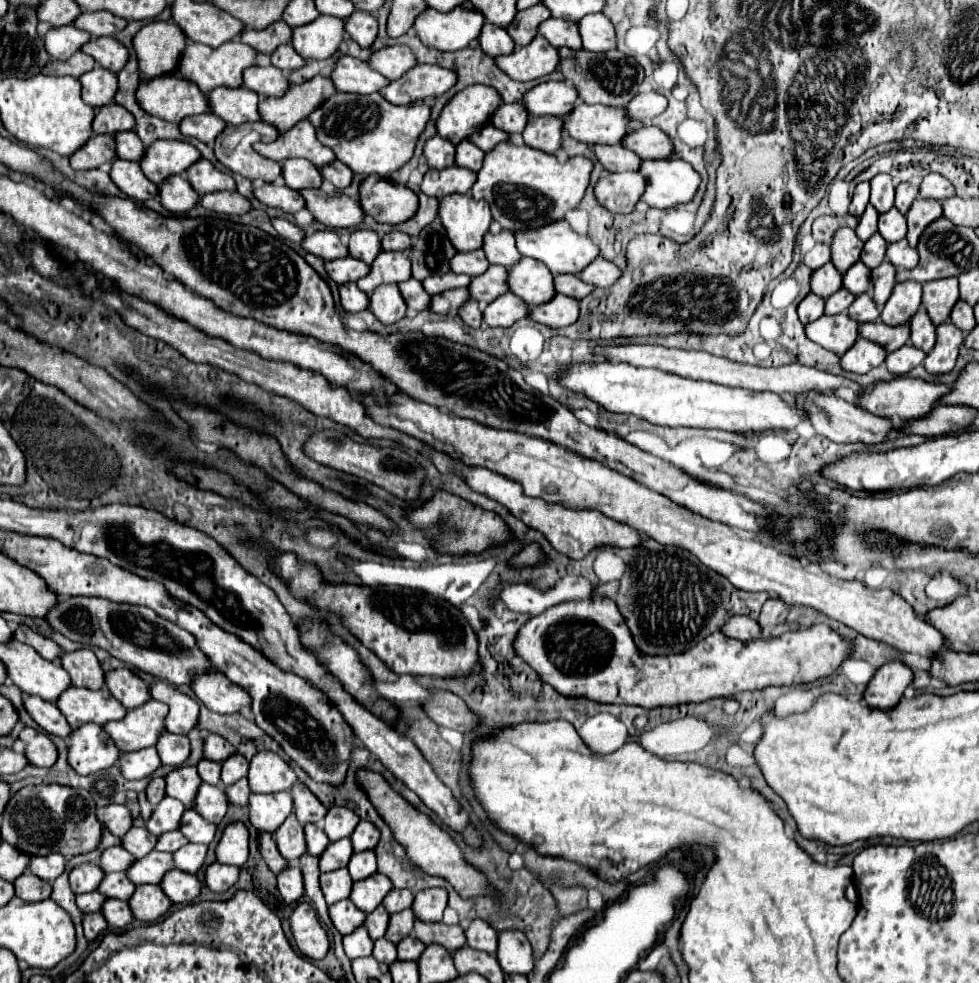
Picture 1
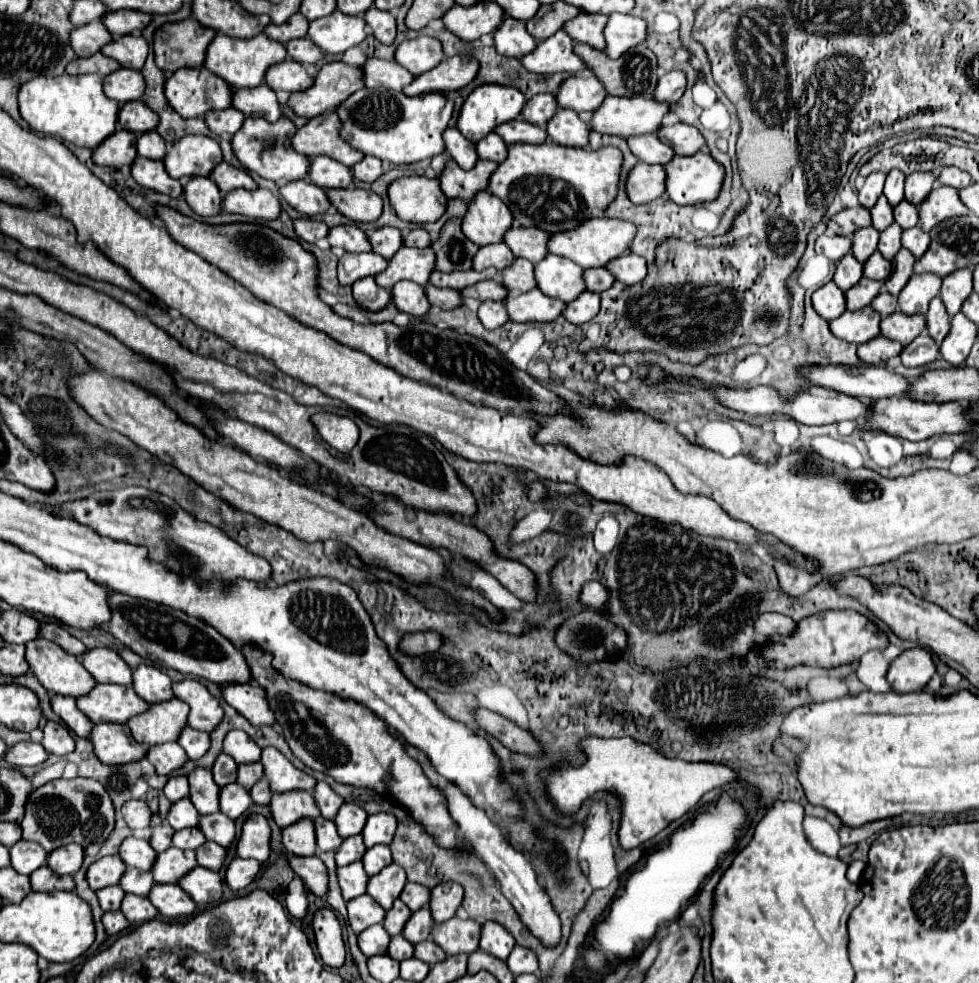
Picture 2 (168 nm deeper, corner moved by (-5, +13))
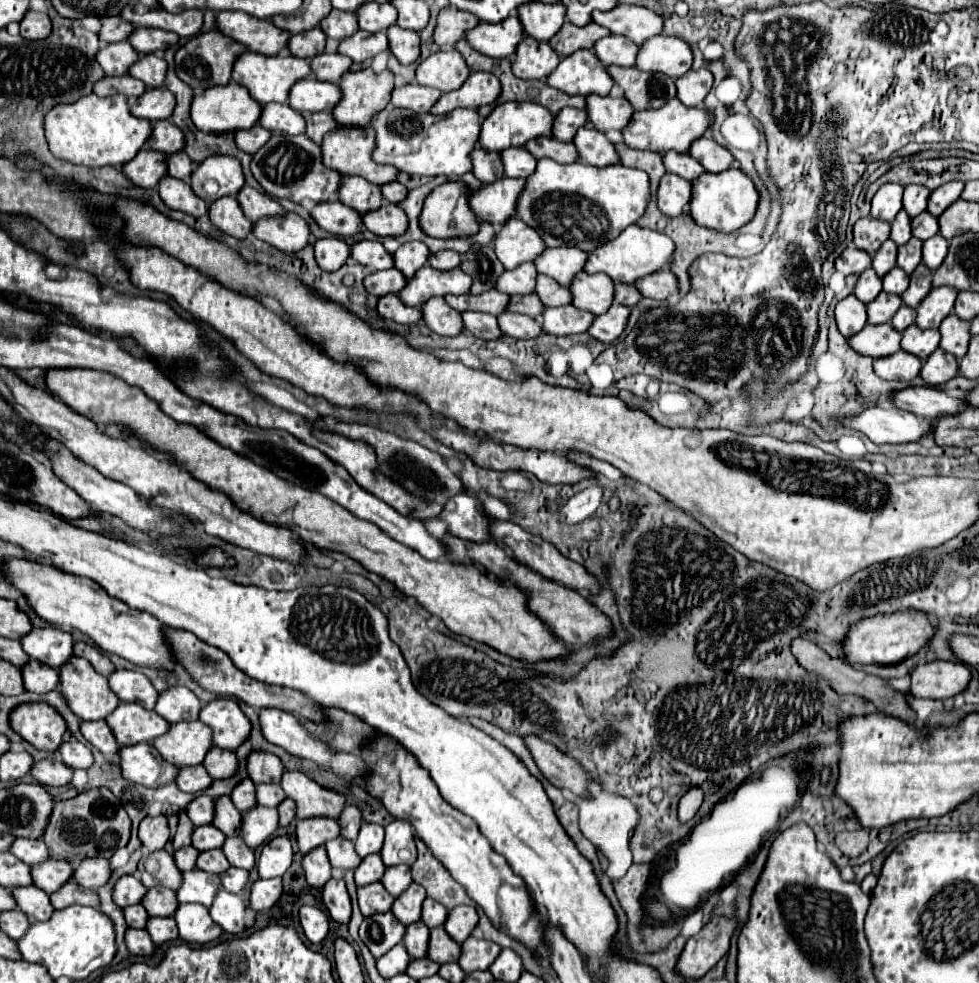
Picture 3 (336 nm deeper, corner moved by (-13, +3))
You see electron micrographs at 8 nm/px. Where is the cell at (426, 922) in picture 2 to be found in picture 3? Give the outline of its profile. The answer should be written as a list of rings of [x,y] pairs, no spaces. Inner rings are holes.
[[[443,927],[431,929],[429,947],[427,947],[429,959],[433,959],[435,963],[449,963],[449,961],[457,961],[459,953],[461,953],[461,945],[455,943]]]

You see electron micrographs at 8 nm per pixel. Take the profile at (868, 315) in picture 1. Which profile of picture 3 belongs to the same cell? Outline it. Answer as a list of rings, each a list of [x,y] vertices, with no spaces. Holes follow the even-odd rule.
[[[901,305],[899,311],[893,315],[891,325],[901,333],[903,329],[907,329],[911,323],[915,321],[915,309],[909,309],[907,305]]]

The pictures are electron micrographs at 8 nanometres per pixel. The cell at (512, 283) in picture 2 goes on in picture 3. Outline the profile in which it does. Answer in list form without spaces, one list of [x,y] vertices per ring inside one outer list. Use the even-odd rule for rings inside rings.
[[[537,275],[535,293],[539,295],[539,299],[545,307],[559,307],[559,305],[571,303],[571,295],[569,295],[567,287],[561,287],[555,279],[549,279],[547,275]]]

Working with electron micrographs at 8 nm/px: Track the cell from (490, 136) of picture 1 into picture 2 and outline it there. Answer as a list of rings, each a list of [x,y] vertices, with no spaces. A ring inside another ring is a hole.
[[[523,119],[503,123],[495,129],[495,133],[501,135],[507,145],[511,145],[511,143],[545,143],[547,141],[547,133],[543,127],[527,123]]]

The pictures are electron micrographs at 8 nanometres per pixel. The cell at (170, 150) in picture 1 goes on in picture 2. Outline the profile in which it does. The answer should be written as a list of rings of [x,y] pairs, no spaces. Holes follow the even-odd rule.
[[[187,135],[169,145],[163,159],[167,173],[173,179],[181,177],[209,177],[209,173],[223,161],[221,147],[215,139],[205,135]]]

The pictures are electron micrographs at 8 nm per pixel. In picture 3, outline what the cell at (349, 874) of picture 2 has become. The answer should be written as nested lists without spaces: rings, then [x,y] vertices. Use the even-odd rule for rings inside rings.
[[[379,881],[363,885],[363,887],[357,887],[357,899],[359,899],[359,909],[361,909],[361,913],[365,917],[373,915],[373,913],[389,911],[389,907],[395,901],[395,897],[389,895]]]

